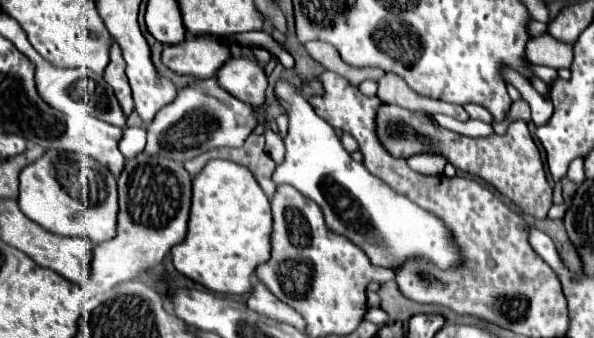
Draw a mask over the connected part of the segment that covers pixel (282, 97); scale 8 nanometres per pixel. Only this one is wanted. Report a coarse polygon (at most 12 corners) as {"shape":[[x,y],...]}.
{"shape":[[278,79],[290,119],[272,175],[316,201],[372,263],[460,251],[444,223],[354,163]]}

